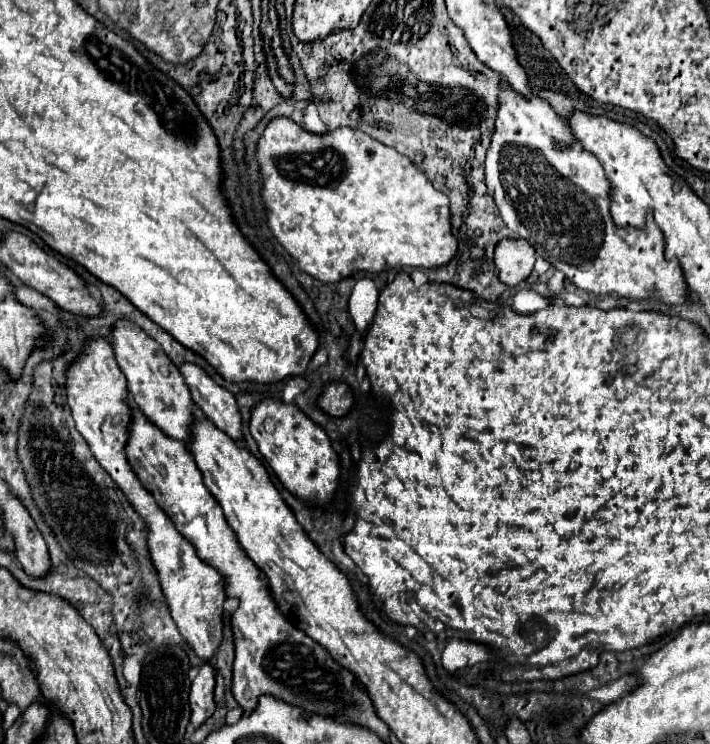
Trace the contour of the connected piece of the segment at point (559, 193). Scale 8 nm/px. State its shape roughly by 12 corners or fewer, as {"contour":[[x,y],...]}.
{"contour":[[506,82],[486,186],[596,296],[684,304],[662,230],[616,226],[604,168]]}

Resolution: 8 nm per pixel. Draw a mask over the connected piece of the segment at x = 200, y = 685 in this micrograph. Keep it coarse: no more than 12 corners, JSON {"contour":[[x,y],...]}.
{"contour":[[200,666],[190,688],[192,726],[198,728],[216,710],[216,670]]}

